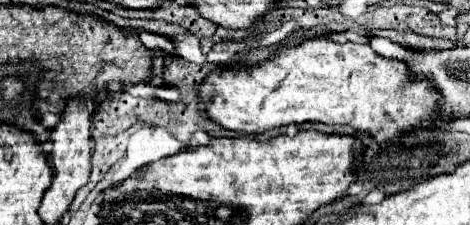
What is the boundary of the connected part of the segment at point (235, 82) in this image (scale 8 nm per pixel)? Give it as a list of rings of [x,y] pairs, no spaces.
[[[313,38],[313,40],[305,40],[303,44],[299,46],[287,46],[287,48],[281,48],[277,50],[271,58],[267,58],[263,64],[255,64],[255,66],[227,66],[227,68],[215,68],[211,74],[205,76],[205,80],[201,82],[201,88],[199,88],[199,98],[201,102],[205,104],[205,112],[207,116],[227,128],[227,130],[233,130],[233,132],[245,132],[245,134],[259,134],[259,132],[265,132],[265,130],[271,130],[271,128],[279,128],[279,126],[289,126],[291,122],[293,124],[305,124],[305,122],[323,122],[323,124],[349,124],[357,130],[365,130],[369,132],[377,142],[383,142],[387,138],[397,138],[397,136],[403,136],[407,132],[411,132],[419,122],[423,120],[435,120],[435,106],[437,106],[437,100],[439,100],[439,94],[429,88],[429,82],[427,80],[411,80],[409,76],[409,70],[403,62],[397,62],[397,60],[387,60],[379,54],[375,54],[371,50],[369,44],[353,44],[353,42],[347,42],[347,44],[335,44],[327,38]]]

